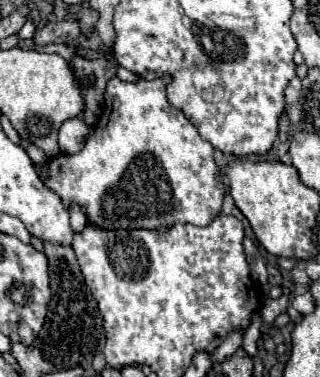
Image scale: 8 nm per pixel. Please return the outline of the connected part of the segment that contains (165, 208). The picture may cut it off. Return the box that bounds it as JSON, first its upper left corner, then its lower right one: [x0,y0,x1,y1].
[45,76,225,230]

